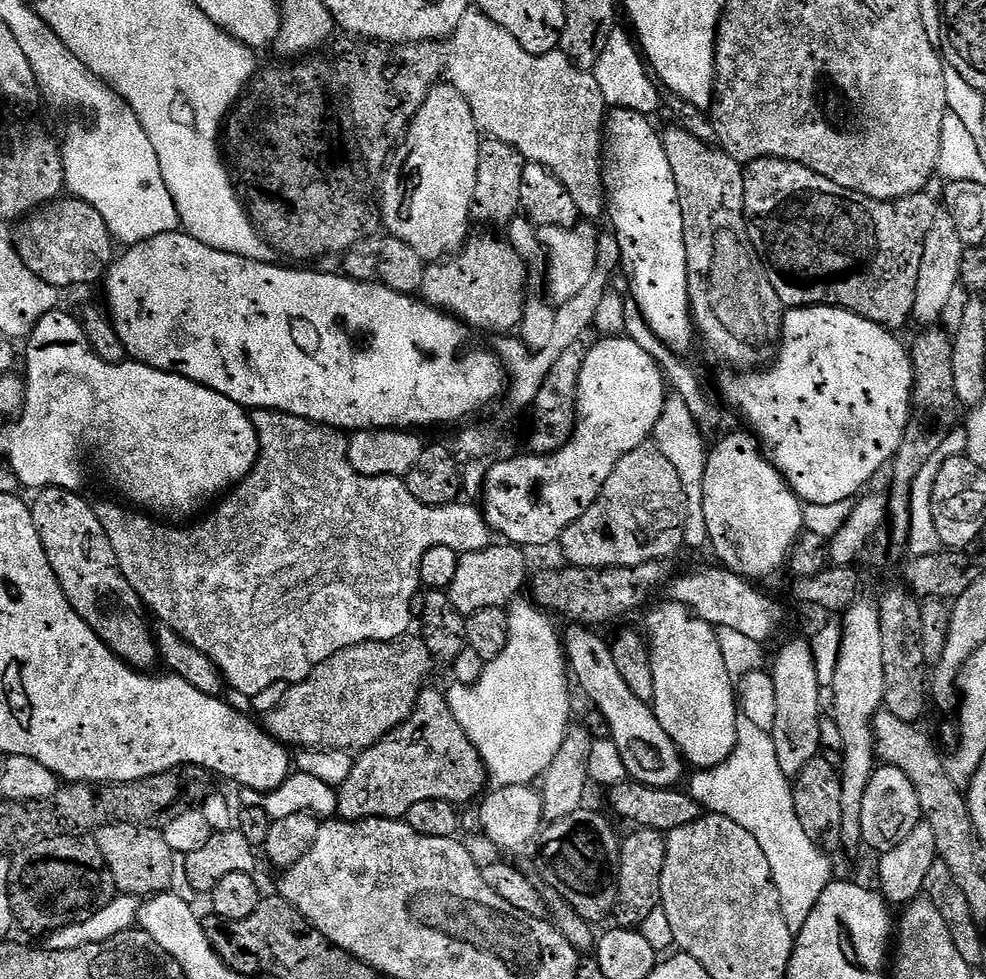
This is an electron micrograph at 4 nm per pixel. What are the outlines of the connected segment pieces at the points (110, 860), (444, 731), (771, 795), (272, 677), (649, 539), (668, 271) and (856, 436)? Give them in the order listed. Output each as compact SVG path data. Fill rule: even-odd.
M115 824L114 826L102 826L94 834L98 850L102 850L102 858L110 870L110 874L116 883L117 893L137 898L151 898L169 891L172 879L178 876L177 853L166 846L166 838L159 828L143 828L142 826L130 826L129 824Z
M425 687L421 692L416 703L416 710L406 723L353 759L350 778L346 778L346 782L340 784L336 793L336 816L339 819L404 820L410 806L418 802L430 802L430 798L438 798L442 802L464 806L467 800L474 799L475 801L485 791L484 783L489 783L490 777L478 750L466 738L462 726L458 726L458 718L454 718L450 710L447 695L432 687Z
M740 718L736 721L736 745L734 750L718 766L695 773L690 791L695 796L701 809L709 813L730 818L730 822L738 822L742 830L750 830L762 846L762 854L766 854L766 862L770 862L770 874L774 878L774 886L778 886L778 902L782 902L782 914L786 917L786 926L792 933L806 926L806 918L810 918L810 910L814 910L814 902L822 898L822 890L834 879L829 853L824 852L810 838L806 838L806 830L802 830L802 822L798 822L798 814L794 814L794 798L790 777L782 774L782 766L778 766L778 753L774 751L772 734L754 726L754 722Z
M257 408L251 413L251 417L258 434L260 457L256 459L256 464L248 477L235 485L215 505L217 508L201 524L196 524L193 528L167 528L164 525L167 523L151 515L141 514L136 510L127 512L123 508L125 507L123 503L120 503L121 505L97 503L95 510L98 522L102 522L102 530L106 530L106 538L110 538L110 546L114 546L114 554L118 558L118 566L122 574L126 574L126 582L134 586L134 590L144 601L145 609L150 610L155 619L157 616L163 627L174 629L183 640L202 650L202 654L206 654L210 662L214 662L214 666L218 666L228 688L240 690L254 697L275 684L291 686L300 680L305 680L316 667L326 662L326 658L338 654L338 650L346 650L350 646L366 642L400 639L411 629L408 627L414 624L412 600L421 587L422 554L426 554L426 550L434 546L450 546L458 554L482 550L493 543L494 536L479 507L471 508L470 505L464 504L465 502L437 508L426 506L418 502L414 494L410 494L401 477L358 474L348 461L348 436L339 428L315 424L306 418L298 418L294 414L271 412L269 408Z
M649 442L638 446L634 450L630 450L630 454L626 454L618 462L618 466L614 466L614 470L610 470L610 478L606 478L606 482L602 486L600 496L583 514L581 514L570 526L566 526L566 530L560 535L558 541L558 549L565 556L567 563L574 568L614 568L614 567L638 567L651 560L668 560L672 558L676 551L684 544L684 527L690 523L690 517L686 510L686 494L682 481L678 479L678 470L674 470L674 466L670 462L670 458L666 458L666 454L662 454L662 450L656 447L655 443Z
M614 108L607 113L604 121L605 138L602 153L606 216L607 219L612 219L610 228L615 233L618 246L621 247L623 267L628 267L628 276L632 279L631 299L638 306L642 318L646 318L650 330L654 330L654 334L662 342L677 350L685 350L684 348L692 344L694 321L688 297L688 259L682 206L678 198L678 186L674 182L674 170L670 170L661 133L658 128L656 132L652 123L649 117L634 110Z
M790 308L784 313L784 330L778 345L778 358L770 366L763 370L725 371L728 373L720 380L720 392L725 400L723 403L729 409L732 407L752 427L751 435L762 445L763 455L768 457L769 463L775 465L789 488L804 504L830 506L830 502L851 501L859 497L869 487L868 480L874 479L879 474L880 467L883 464L885 467L895 456L912 413L912 358L909 349L900 345L900 338L858 314L847 312L845 308Z

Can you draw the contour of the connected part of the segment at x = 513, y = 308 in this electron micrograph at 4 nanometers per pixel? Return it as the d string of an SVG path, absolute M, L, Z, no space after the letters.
M480 236L469 239L455 256L443 261L432 262L425 267L422 286L418 293L425 304L456 317L469 329L481 328L491 334L512 334L519 329L524 313L524 301L528 296L528 265L507 239L496 236Z

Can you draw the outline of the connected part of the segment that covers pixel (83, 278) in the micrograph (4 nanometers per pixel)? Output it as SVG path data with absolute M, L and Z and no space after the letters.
M67 199L33 211L19 225L20 233L14 236L22 262L42 282L59 290L103 281L114 259L114 241L106 222L102 222L102 214L84 200Z

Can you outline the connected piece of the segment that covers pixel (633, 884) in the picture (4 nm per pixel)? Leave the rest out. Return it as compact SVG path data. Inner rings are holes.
M636 828L620 842L620 869L618 870L618 898L612 911L615 923L621 928L639 929L650 914L660 907L662 866L666 862L665 833L649 828Z

